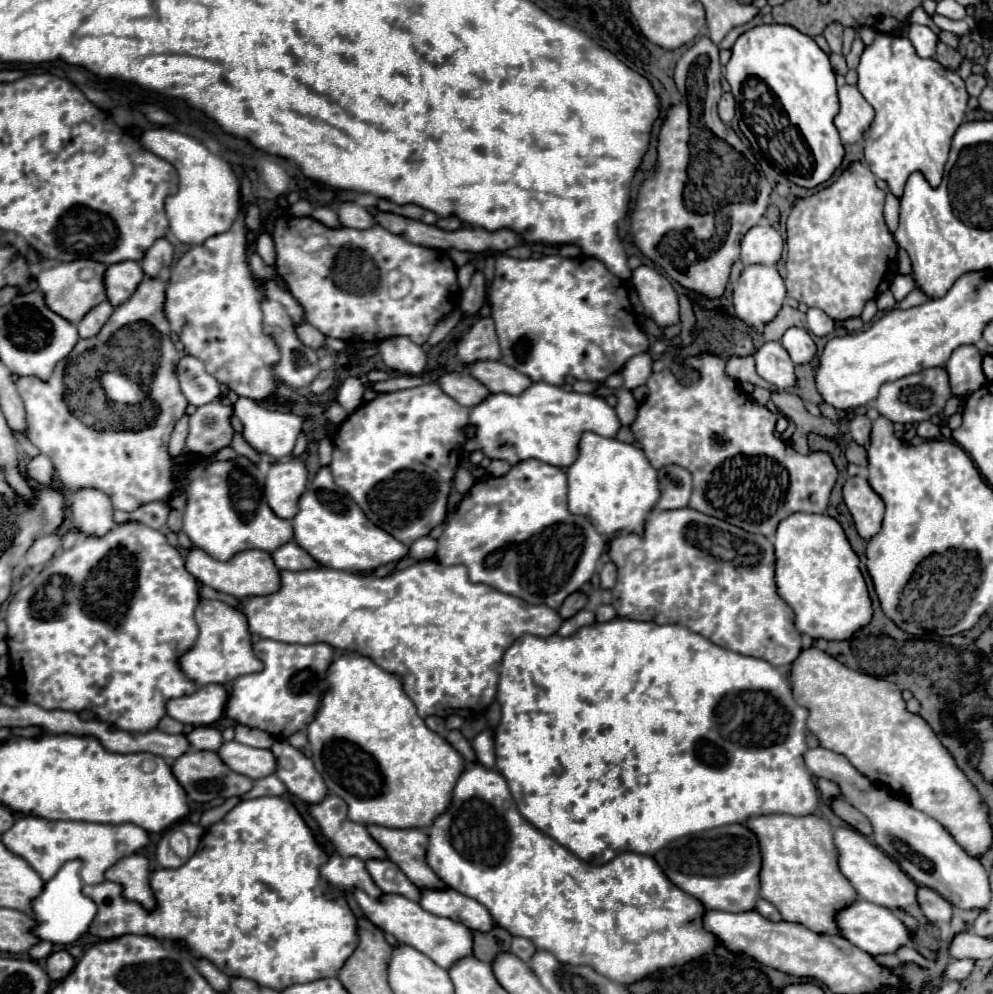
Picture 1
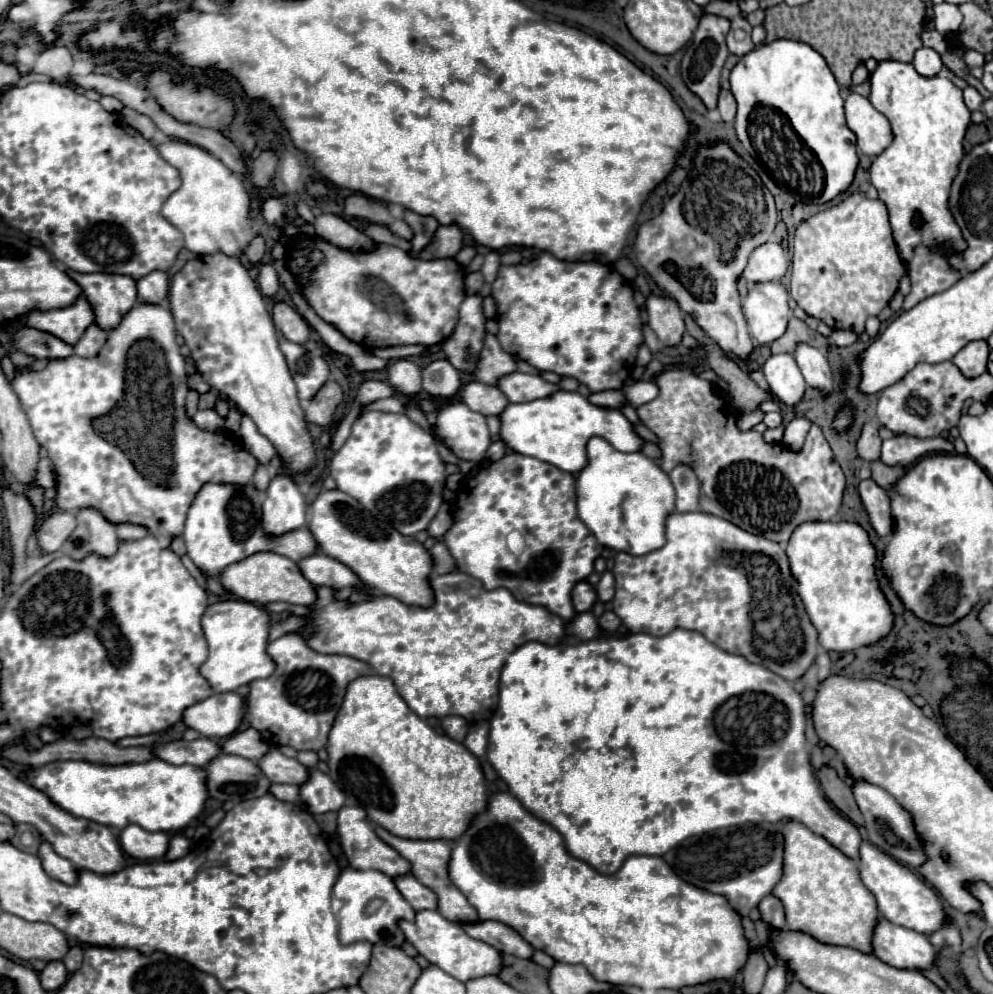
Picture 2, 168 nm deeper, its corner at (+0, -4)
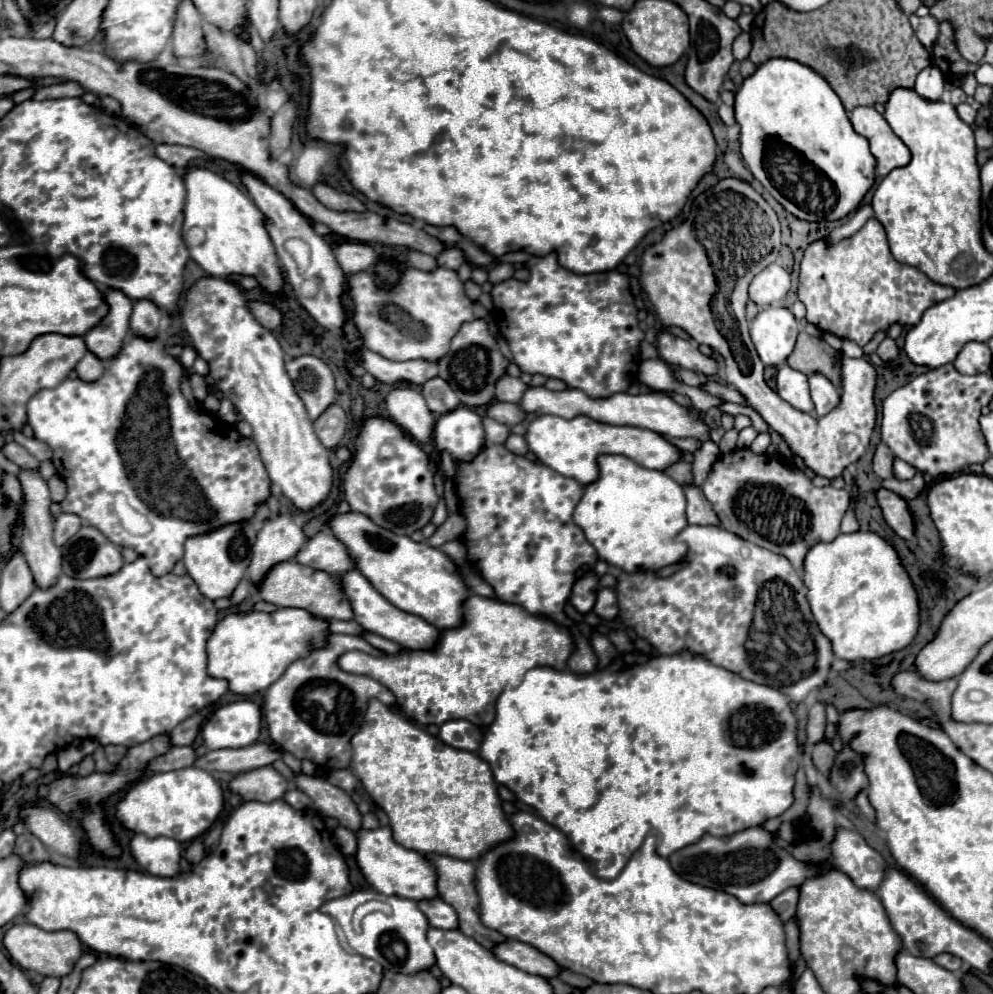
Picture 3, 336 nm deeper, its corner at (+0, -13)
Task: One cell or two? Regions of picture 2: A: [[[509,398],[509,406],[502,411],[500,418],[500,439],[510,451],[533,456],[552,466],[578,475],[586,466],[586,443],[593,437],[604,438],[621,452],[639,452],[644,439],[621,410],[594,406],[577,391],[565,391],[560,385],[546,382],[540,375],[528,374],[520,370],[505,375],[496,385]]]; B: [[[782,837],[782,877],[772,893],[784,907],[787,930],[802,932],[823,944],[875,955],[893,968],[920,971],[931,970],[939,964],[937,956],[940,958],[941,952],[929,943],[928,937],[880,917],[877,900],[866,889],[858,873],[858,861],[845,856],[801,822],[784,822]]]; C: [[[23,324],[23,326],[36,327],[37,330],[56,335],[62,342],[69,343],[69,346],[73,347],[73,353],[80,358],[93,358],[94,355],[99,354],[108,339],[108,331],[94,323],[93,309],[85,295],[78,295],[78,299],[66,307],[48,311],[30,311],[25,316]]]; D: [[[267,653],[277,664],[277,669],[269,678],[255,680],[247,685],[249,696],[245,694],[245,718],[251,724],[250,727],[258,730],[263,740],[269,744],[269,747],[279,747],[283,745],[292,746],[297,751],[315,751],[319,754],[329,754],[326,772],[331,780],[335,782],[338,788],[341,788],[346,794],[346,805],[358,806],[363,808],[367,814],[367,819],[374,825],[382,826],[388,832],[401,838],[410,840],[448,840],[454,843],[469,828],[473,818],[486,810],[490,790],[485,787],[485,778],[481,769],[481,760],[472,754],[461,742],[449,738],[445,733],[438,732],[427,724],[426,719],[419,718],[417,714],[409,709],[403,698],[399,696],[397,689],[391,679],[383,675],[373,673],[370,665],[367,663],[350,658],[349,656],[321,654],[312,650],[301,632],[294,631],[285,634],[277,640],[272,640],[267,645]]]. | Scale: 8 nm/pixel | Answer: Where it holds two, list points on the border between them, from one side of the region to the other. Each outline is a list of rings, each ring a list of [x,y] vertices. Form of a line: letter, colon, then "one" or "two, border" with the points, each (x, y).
A: two, border (561, 390), (531, 401), (510, 403)
B: two, border (881, 918), (873, 928), (870, 943), (874, 954)
C: two, border (94, 323), (91, 323), (84, 330), (74, 344), (74, 347)
D: two, border (372, 674), (356, 677), (345, 688), (340, 708), (328, 732), (325, 752)

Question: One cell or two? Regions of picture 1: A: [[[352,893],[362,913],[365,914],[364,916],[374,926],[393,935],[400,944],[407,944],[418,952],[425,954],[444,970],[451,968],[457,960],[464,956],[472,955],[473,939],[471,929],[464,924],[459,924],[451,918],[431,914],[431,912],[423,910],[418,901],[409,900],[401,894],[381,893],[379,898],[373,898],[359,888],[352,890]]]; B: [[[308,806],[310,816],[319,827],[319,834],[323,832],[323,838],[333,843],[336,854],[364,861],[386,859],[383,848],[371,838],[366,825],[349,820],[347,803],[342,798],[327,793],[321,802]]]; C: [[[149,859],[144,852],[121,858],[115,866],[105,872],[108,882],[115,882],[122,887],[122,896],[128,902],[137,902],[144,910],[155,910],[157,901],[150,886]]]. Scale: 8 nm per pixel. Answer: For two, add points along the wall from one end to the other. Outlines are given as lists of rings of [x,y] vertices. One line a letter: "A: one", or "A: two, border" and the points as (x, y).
A: one
B: one
C: one

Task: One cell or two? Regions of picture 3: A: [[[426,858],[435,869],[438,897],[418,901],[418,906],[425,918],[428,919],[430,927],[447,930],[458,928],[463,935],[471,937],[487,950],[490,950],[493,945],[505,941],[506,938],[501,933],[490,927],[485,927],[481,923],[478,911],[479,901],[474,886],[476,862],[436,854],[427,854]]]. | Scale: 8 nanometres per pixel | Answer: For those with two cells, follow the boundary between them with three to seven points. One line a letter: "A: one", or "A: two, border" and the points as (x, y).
A: two, border (438, 897), (440, 896), (456, 912), (458, 927)

